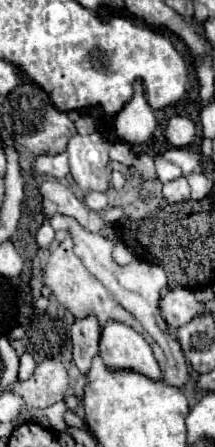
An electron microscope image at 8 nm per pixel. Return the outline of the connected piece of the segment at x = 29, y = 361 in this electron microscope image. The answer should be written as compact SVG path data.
M25 350L23 354L21 354L21 368L19 368L19 380L27 380L31 374L33 374L33 370L35 370L35 360L33 360L33 356Z

